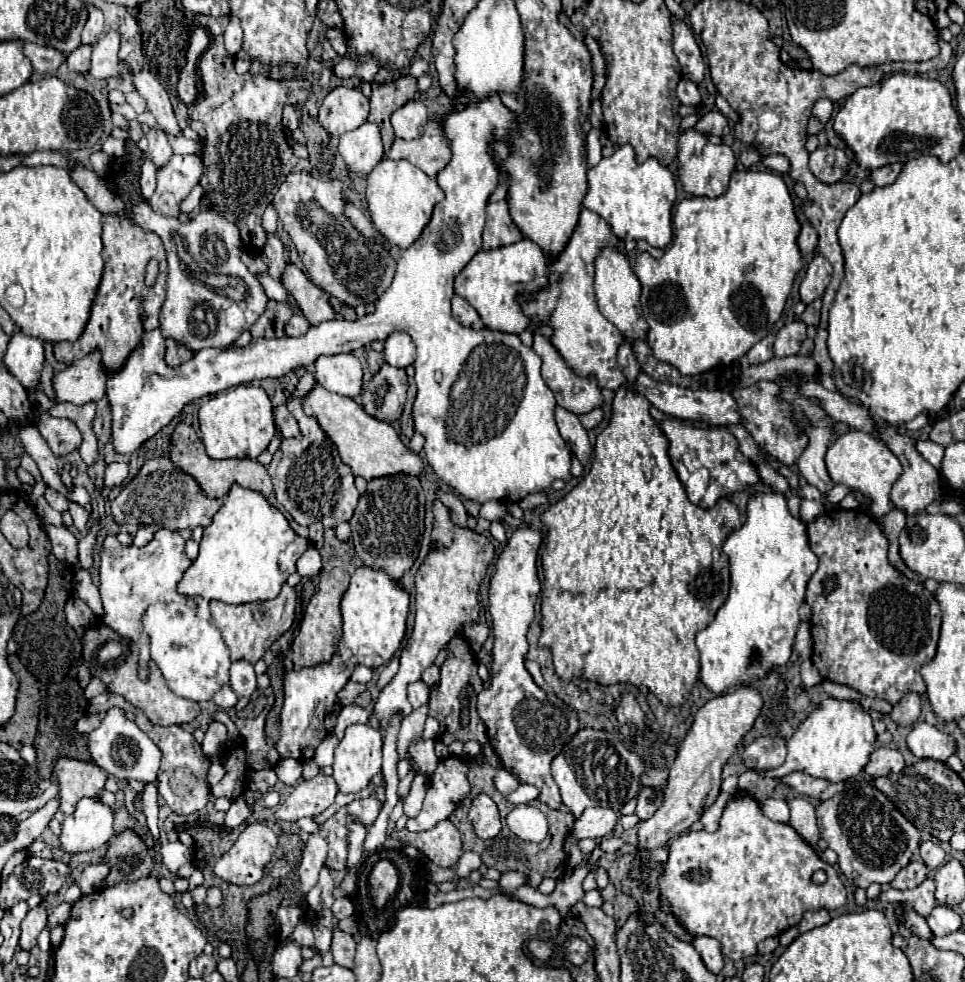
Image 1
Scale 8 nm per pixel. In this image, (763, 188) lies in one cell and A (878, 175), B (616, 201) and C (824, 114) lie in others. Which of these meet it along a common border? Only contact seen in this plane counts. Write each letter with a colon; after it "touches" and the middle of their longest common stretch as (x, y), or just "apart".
A: apart
B: touches (672, 228)
C: apart

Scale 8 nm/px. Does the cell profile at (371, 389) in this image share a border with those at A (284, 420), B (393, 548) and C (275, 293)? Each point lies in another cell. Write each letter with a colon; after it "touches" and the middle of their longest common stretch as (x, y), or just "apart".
A: apart
B: apart
C: apart

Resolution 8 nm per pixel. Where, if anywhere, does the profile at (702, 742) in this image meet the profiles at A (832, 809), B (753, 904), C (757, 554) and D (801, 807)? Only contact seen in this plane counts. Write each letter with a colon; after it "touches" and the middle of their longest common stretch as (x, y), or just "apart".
A: apart
B: touches (676, 836)
C: touches (731, 689)
D: apart

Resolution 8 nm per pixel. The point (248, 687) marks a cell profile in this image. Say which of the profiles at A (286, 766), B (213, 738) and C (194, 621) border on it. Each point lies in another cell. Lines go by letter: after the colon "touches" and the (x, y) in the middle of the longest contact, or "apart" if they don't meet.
A: apart
B: apart
C: touches (229, 673)

